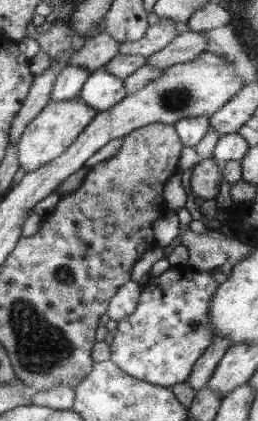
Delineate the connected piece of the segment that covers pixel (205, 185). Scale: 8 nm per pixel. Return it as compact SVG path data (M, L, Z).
M204 158L192 168L190 178L192 193L197 198L211 200L220 193L222 172L217 168L213 158Z

